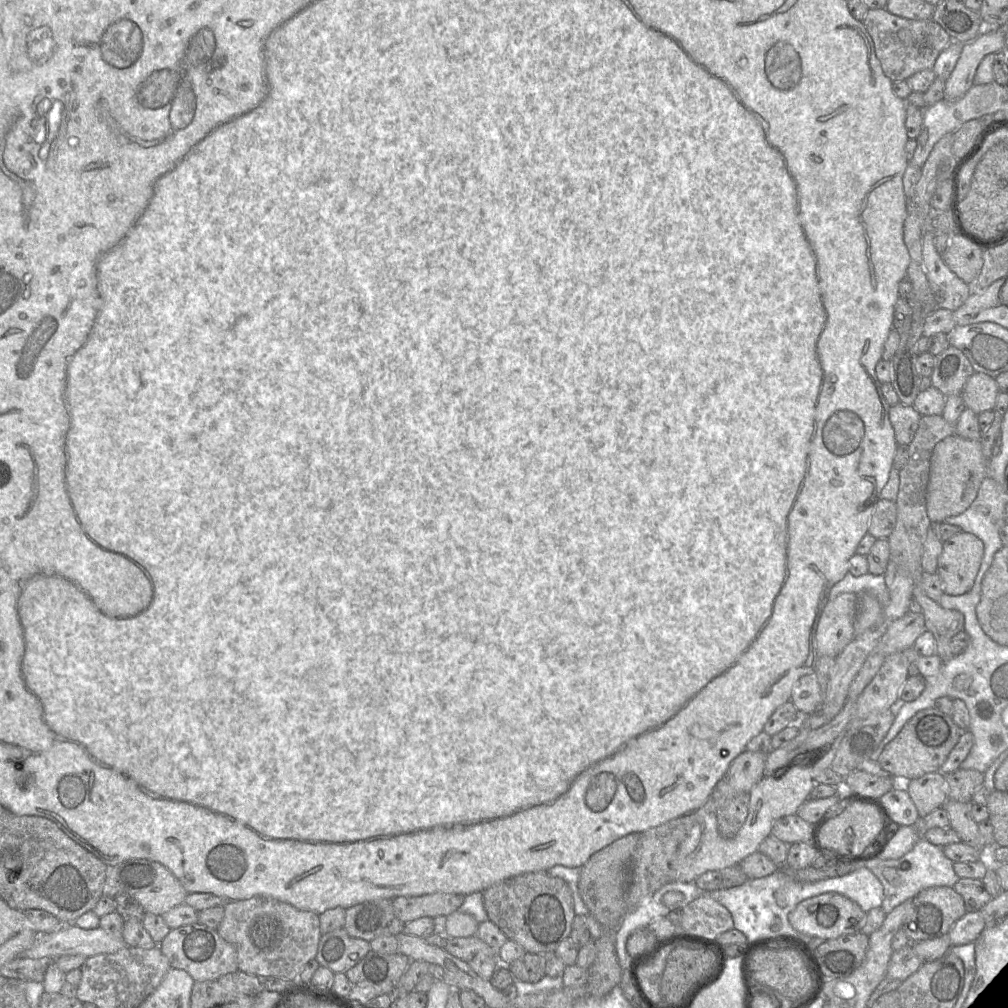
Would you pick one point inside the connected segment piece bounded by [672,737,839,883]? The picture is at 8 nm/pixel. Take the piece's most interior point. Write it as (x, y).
(703, 849)

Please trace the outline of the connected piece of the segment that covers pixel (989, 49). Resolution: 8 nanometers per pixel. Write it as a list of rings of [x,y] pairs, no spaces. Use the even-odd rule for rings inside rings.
[[[1004,26],[984,28],[971,42],[963,44],[961,55],[945,81],[944,99],[957,101],[973,85],[976,70],[982,59],[989,53],[1005,50]]]

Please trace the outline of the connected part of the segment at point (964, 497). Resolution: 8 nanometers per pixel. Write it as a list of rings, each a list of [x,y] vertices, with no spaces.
[[[956,434],[941,440],[932,452],[926,488],[926,511],[931,523],[942,523],[946,518],[966,511],[986,476],[987,460],[980,440],[964,439]]]

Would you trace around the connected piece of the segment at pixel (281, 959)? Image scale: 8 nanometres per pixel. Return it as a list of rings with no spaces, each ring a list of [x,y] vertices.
[[[252,897],[245,900],[228,901],[224,905],[224,917],[217,928],[219,935],[235,946],[238,970],[250,975],[278,977],[298,980],[306,964],[317,954],[321,937],[319,915],[268,897]]]

